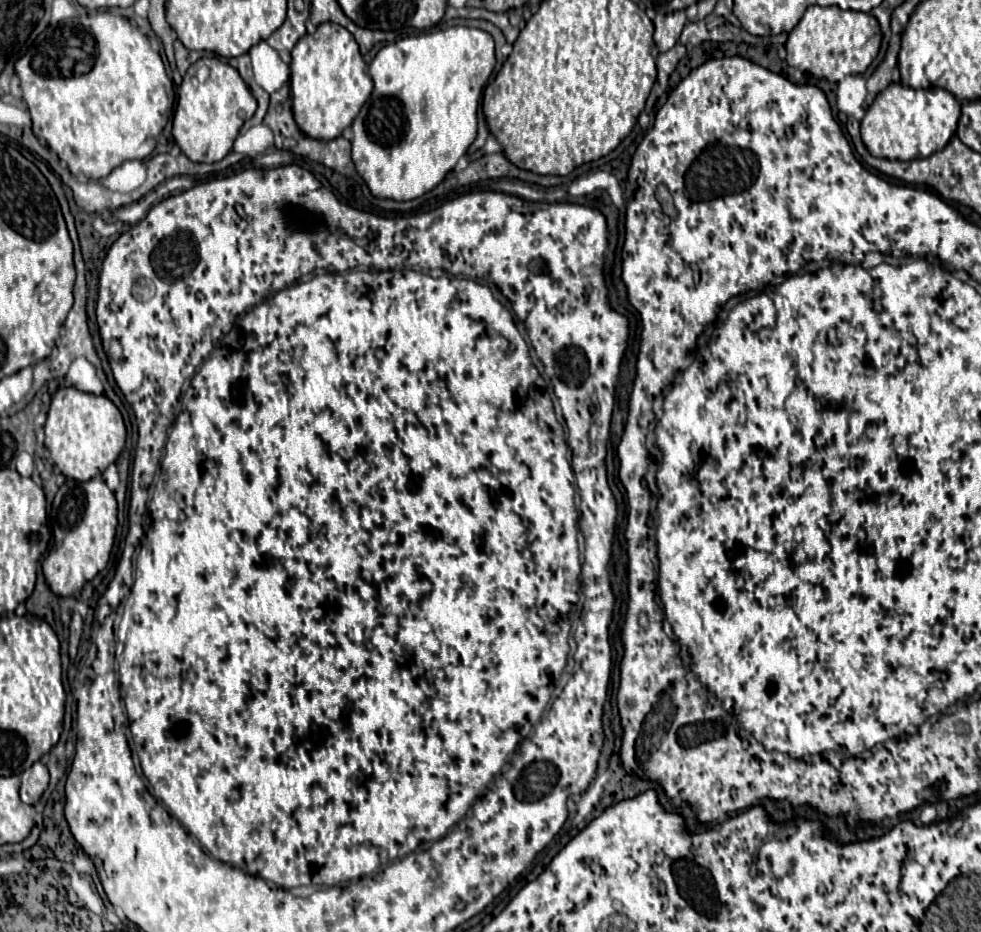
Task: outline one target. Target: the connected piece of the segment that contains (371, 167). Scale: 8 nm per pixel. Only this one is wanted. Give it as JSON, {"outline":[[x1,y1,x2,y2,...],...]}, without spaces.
{"outline":[[452,26,452,28,444,28,444,30,430,30,430,32,422,32,422,34,416,34,416,36,408,36,408,38,402,38,402,40,394,42,394,44,384,46,376,54,376,58,372,60,372,64,368,68,368,74,374,80,374,92,368,98,368,102,362,106,360,114,354,120,356,128,354,128,354,138,352,138,352,160,356,164,358,174,364,178,364,182,368,184,370,192,376,198,414,200,414,198,420,198,422,194,434,190,444,180,444,176,456,166,456,162,460,160,460,156,466,154,468,146,476,138,476,126,478,126,476,112,478,112,478,104,480,104,484,86,486,86,488,78,494,72,494,64,496,64,496,56,494,56,494,40,492,40,492,36,488,32,484,32,484,30,466,28,466,26]]}

